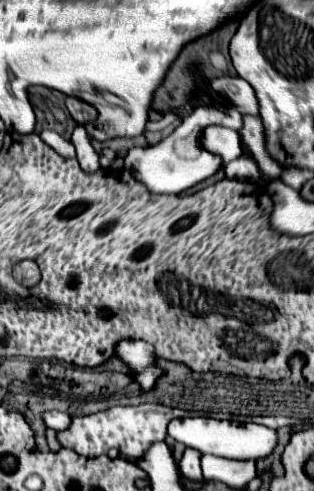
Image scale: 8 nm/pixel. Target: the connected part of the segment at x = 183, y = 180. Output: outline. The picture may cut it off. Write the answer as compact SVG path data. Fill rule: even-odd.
M219 104L197 106L193 110L193 114L183 118L183 122L175 128L175 132L171 136L167 136L165 140L161 140L159 144L145 146L145 148L131 148L125 156L125 168L129 168L133 172L133 176L137 178L137 182L145 184L147 190L153 194L181 194L183 190L213 176L221 166L221 158L203 150L199 144L201 132L211 124L241 130L243 114L237 112L235 108L225 108Z

